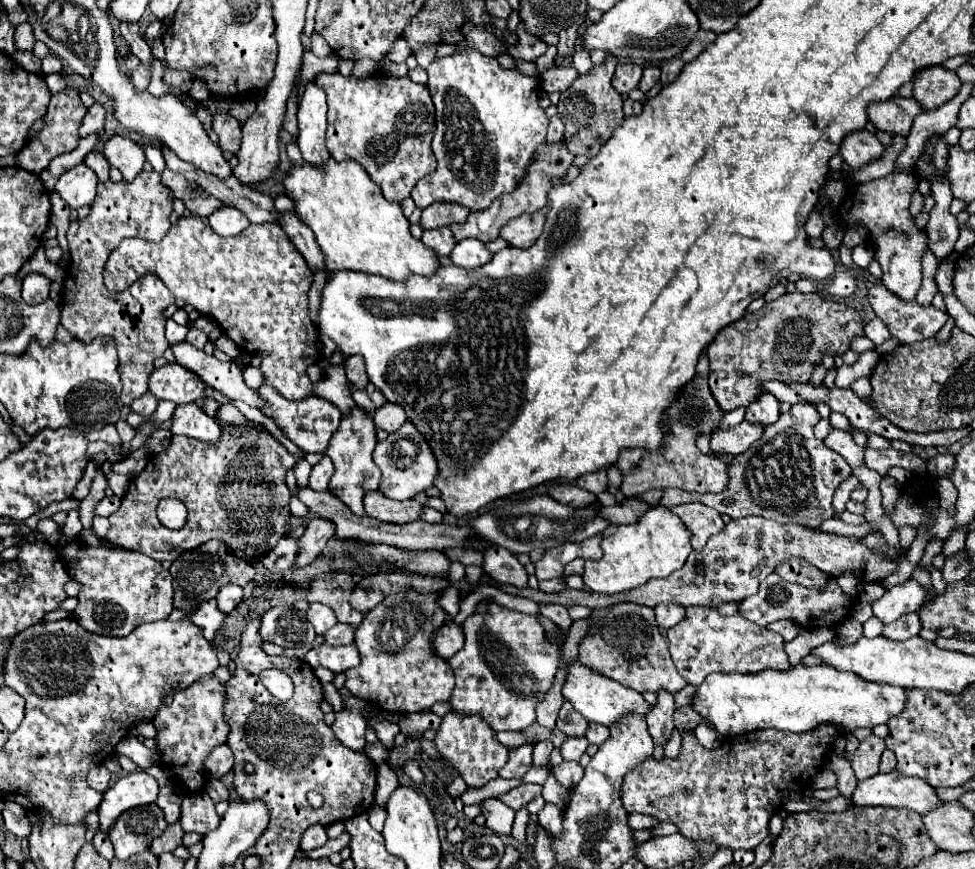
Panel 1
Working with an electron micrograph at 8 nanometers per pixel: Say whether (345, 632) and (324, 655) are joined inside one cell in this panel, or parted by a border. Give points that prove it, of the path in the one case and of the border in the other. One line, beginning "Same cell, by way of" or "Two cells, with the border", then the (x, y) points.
Two cells, with the border (324, 645), (340, 646), (345, 644), (352, 644), (354, 641)

